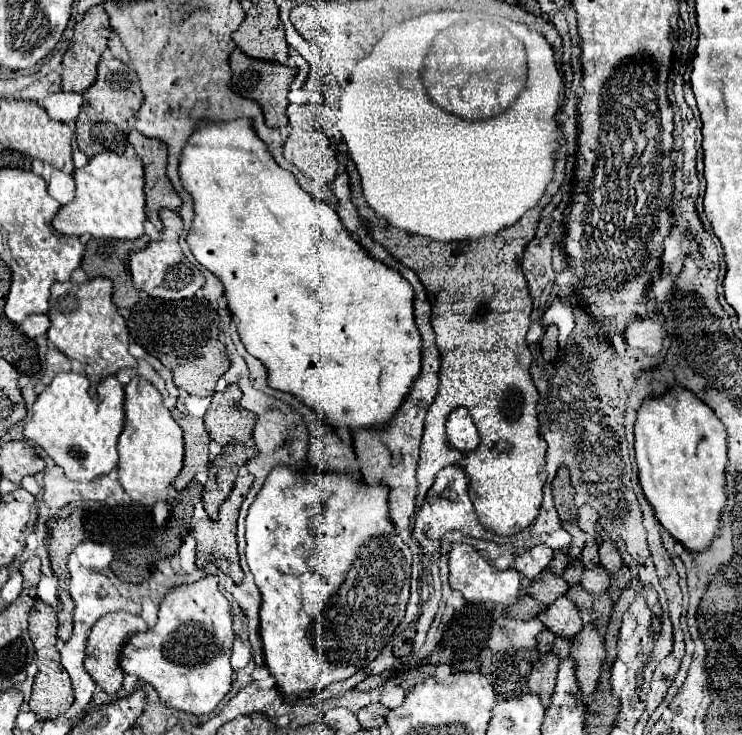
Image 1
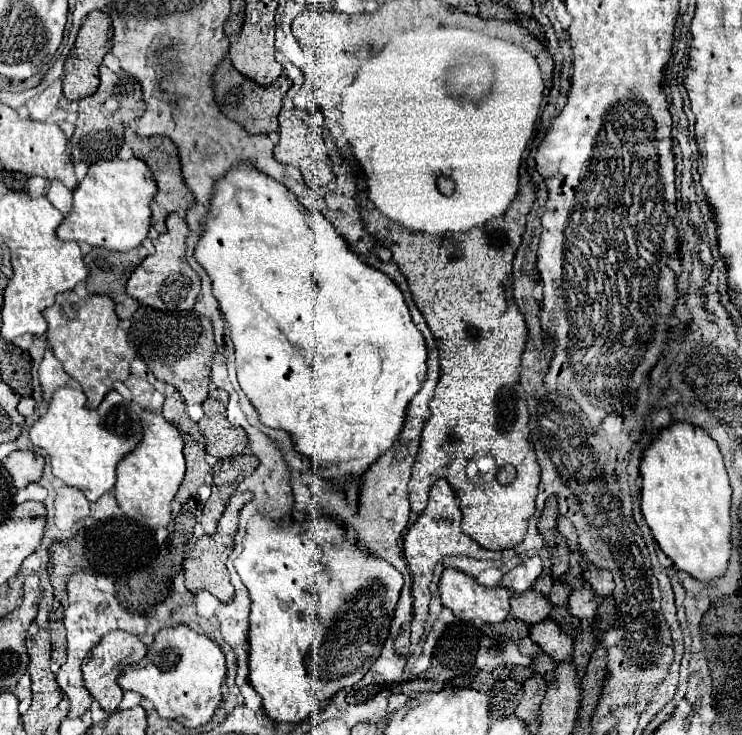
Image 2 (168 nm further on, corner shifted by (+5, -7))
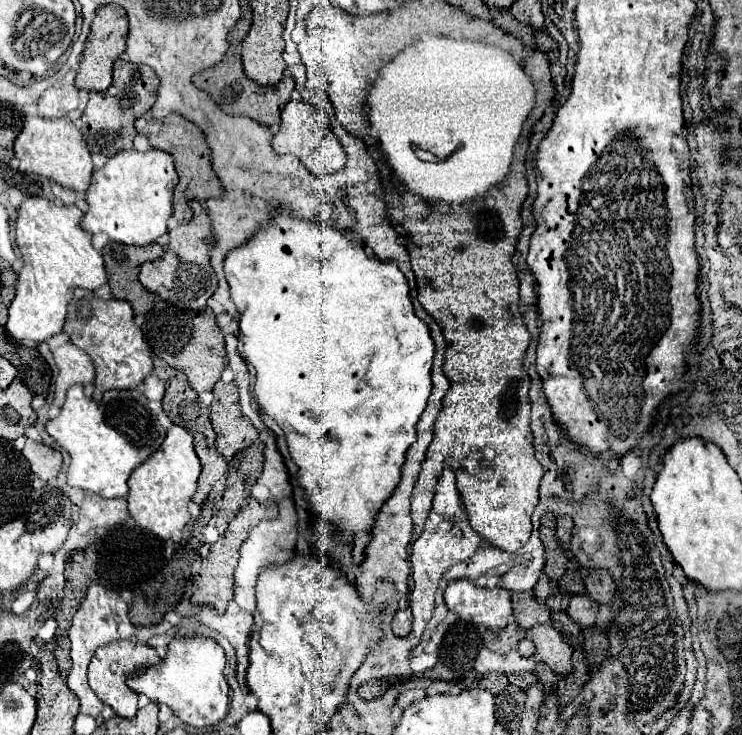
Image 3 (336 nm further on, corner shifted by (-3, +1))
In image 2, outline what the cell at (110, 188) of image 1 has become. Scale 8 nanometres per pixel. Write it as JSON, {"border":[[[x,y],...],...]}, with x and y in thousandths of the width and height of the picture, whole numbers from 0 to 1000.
{"border":[[[148,216],[148,219],[129,219],[127,224],[121,224],[116,241],[105,249],[105,254],[100,257],[100,279],[97,287],[86,295],[86,301],[81,303],[78,322],[84,328],[113,328],[119,333],[127,336],[140,336],[148,341],[175,341],[183,339],[186,333],[191,333],[191,328],[199,320],[202,312],[202,273],[210,265],[210,246],[202,244],[205,235],[199,230],[199,224],[191,216]]]}

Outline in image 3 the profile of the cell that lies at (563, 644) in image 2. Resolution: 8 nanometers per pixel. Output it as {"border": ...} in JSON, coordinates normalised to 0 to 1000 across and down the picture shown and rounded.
{"border":[[[722,850],[714,856],[717,875],[722,878],[722,886],[717,891],[720,899],[736,902],[744,916],[749,918],[765,918],[774,913],[771,907],[771,880],[757,869],[757,864],[741,853],[741,850]]]}

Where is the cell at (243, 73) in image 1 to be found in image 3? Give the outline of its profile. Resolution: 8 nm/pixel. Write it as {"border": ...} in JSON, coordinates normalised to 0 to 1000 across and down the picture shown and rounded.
{"border":[[[321,72],[305,75],[288,91],[264,99],[259,105],[259,113],[267,121],[275,121],[296,143],[296,148],[302,154],[307,154],[307,156],[329,156],[329,159],[337,159],[345,167],[356,167],[361,173],[377,167],[377,154],[380,154],[383,143],[391,137],[391,127],[396,121],[396,107],[391,102],[385,102],[375,116],[367,116],[367,118],[345,116],[340,107],[334,107],[329,102],[329,97],[326,97],[326,78]]]}

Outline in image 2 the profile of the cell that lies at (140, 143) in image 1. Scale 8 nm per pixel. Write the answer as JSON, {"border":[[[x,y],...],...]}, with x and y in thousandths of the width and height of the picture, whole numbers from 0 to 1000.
{"border":[[[178,176],[167,178],[167,192],[178,200],[181,211],[186,216],[191,216],[202,227],[202,233],[205,233],[205,238],[210,244],[213,260],[210,260],[210,268],[205,271],[205,279],[202,279],[202,284],[205,284],[205,309],[213,317],[221,317],[224,314],[224,306],[221,306],[224,293],[229,293],[229,290],[243,290],[245,293],[261,276],[261,268],[251,257],[248,246],[245,246],[245,238],[243,238],[240,203],[237,203],[237,197],[226,186],[216,186],[216,184],[213,186],[186,186]]]}

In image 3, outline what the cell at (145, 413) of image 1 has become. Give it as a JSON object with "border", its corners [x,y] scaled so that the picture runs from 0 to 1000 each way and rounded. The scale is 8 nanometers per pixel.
{"border":[[[232,578],[218,608],[197,630],[191,630],[173,652],[173,695],[183,714],[208,725],[218,736],[232,736],[239,743],[244,741],[248,733],[245,722],[256,709],[253,682],[264,671],[267,646],[270,627],[259,608],[259,592],[251,584]]]}

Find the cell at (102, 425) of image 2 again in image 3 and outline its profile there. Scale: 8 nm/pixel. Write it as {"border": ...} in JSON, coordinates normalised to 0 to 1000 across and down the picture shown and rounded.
{"border":[[[97,524],[92,529],[86,554],[81,565],[65,573],[62,586],[86,608],[97,627],[92,635],[92,657],[113,668],[132,671],[143,679],[173,673],[173,649],[191,633],[221,600],[224,584],[205,567],[199,556],[199,543],[191,532],[148,532],[140,535],[135,548],[113,537],[111,524]]]}

